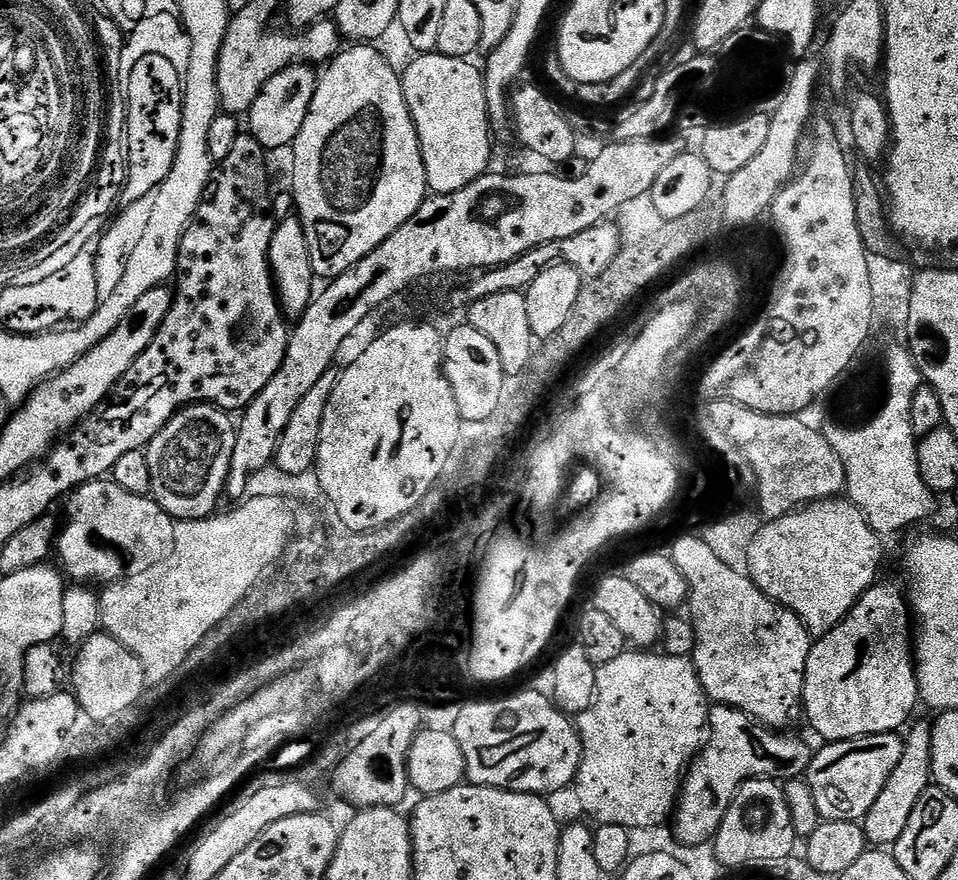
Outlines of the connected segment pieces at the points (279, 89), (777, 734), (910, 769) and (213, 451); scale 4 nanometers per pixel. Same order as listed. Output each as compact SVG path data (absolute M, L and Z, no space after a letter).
M292 64L276 74L259 92L254 106L248 113L250 119L248 130L267 151L291 145L296 140L298 130L302 128L309 112L318 80L319 75L311 65Z
M717 703L708 713L708 731L704 747L696 753L682 777L680 794L676 798L676 811L670 820L673 834L692 848L706 843L707 840L709 843L722 826L722 818L726 818L726 810L730 810L730 802L736 796L736 791L747 780L779 777L781 781L787 782L803 777L812 764L814 748L811 748L800 736L784 735L788 734L761 724L742 710L731 708L728 704Z
M928 722L915 724L907 729L908 736L903 737L904 753L898 766L894 766L894 774L886 778L886 786L882 786L882 794L878 794L878 802L870 806L862 821L869 845L895 846L898 838L902 838L902 830L906 830L907 824L910 823L910 814L914 814L914 806L918 806L918 798L922 798L924 791L933 783L932 724Z
M189 404L175 412L166 426L153 438L146 449L148 458L151 497L164 507L177 521L207 520L217 511L216 503L225 495L230 474L230 462L234 454L237 425L223 408L212 404Z

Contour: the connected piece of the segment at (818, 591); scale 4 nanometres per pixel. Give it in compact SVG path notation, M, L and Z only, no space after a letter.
M832 497L831 500L819 500L813 504L805 505L803 508L790 512L785 516L775 517L763 523L761 530L754 536L749 550L747 550L746 570L755 585L758 586L763 593L770 597L777 604L783 605L784 608L790 609L795 612L803 624L807 627L809 635L813 639L820 639L830 632L830 630L838 627L848 616L850 610L860 600L862 594L877 581L878 570L882 564L884 556L884 548L882 546L883 539L880 534L876 533L869 522L866 520L863 512L852 503L849 499Z

